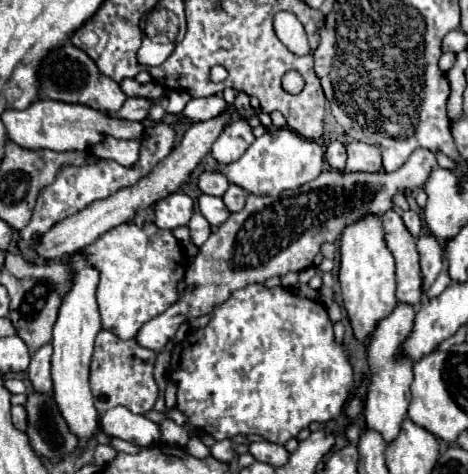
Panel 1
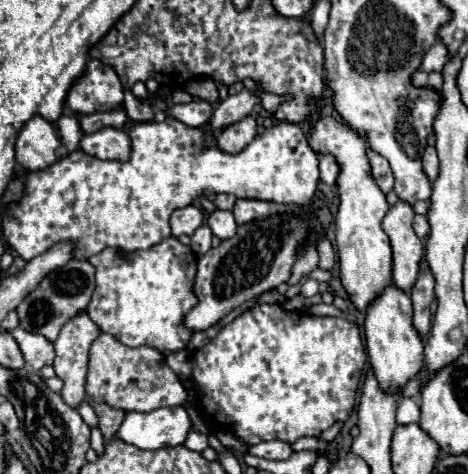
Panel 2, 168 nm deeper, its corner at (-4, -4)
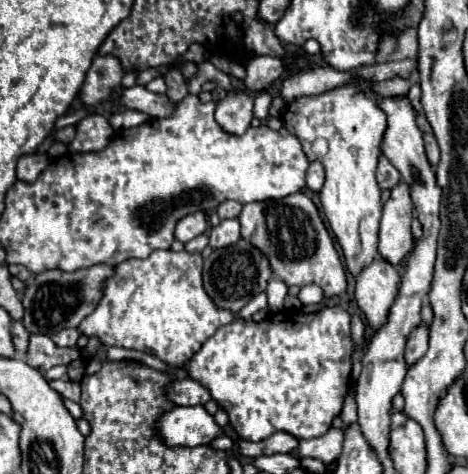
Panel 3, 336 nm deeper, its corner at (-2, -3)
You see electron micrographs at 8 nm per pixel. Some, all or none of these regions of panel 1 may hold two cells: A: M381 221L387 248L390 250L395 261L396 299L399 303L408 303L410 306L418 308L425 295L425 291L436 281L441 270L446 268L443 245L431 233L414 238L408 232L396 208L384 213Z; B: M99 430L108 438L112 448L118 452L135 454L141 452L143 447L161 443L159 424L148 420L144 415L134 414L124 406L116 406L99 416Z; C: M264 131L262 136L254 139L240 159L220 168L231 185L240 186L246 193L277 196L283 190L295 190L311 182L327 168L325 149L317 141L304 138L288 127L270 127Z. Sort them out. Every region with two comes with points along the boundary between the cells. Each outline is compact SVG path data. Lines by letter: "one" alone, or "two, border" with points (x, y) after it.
A: two, border (417, 238), (416, 248), (419, 256), (419, 268), (422, 287), (425, 290)
B: two, border (108, 438), (118, 437), (143, 446)
C: one

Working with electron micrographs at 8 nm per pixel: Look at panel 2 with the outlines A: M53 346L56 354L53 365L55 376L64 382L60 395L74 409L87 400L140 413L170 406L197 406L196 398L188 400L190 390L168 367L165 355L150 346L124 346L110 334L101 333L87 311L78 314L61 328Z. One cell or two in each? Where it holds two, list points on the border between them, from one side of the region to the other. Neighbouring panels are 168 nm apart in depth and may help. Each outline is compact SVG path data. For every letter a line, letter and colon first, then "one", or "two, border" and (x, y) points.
A: two, border (100, 332), (91, 342), (88, 350), (84, 386), (88, 399)

